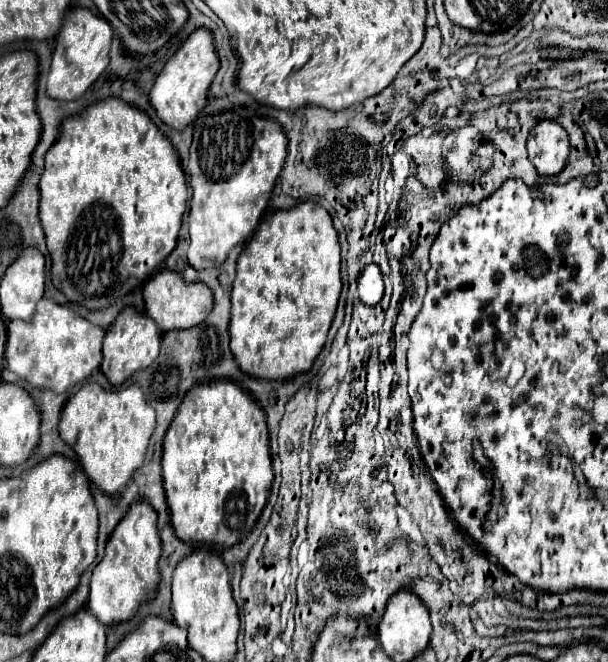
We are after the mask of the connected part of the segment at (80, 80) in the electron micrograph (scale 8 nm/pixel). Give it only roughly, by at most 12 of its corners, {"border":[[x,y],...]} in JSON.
{"border":[[83,7],[55,37],[45,93],[79,99],[109,65],[113,29]]}

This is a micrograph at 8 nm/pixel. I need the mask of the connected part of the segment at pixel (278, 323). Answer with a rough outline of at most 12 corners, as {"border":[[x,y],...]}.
{"border":[[331,215],[259,223],[237,261],[231,351],[283,381],[321,353],[341,293]]}

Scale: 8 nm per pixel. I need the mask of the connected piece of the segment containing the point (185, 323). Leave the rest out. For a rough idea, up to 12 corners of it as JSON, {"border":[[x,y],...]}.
{"border":[[159,271],[143,287],[147,315],[161,331],[207,319],[213,293]]}

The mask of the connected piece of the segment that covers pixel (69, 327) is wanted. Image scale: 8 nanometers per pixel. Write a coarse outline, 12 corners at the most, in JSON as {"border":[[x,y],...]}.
{"border":[[51,299],[7,325],[7,367],[67,393],[101,365],[103,327]]}

